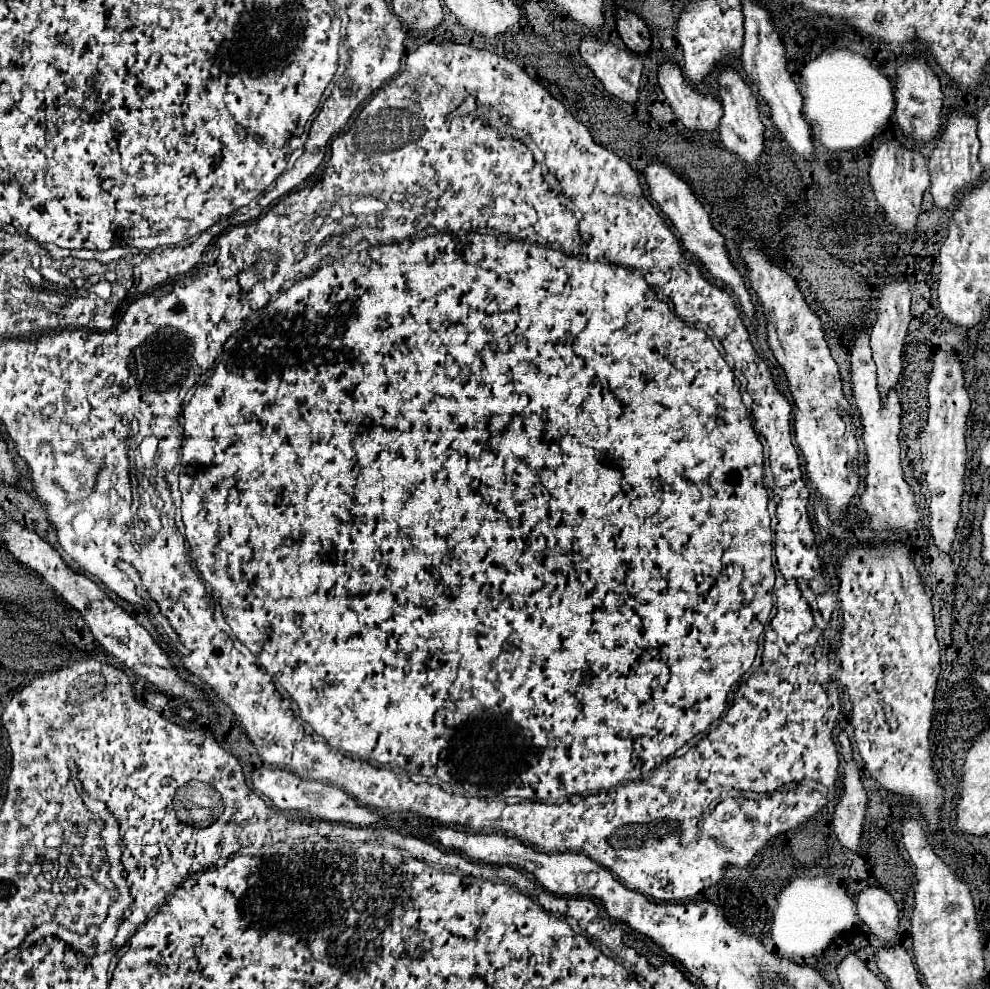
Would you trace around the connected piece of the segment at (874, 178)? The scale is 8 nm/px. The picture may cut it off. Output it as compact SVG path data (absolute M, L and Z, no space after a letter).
M883 139L873 153L871 159L871 185L875 191L875 197L879 205L885 211L885 219L893 223L899 231L909 233L915 229L917 215L921 211L921 199L925 189L929 187L929 171L927 171L927 159L915 151L905 147L897 139Z

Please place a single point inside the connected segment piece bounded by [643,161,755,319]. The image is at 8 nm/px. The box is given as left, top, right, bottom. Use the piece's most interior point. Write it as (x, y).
(673, 195)

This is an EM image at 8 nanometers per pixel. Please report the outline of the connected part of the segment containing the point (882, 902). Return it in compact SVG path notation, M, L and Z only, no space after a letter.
M875 885L863 887L857 897L857 915L863 923L869 925L869 929L875 933L875 937L883 945L893 945L897 943L897 927L899 927L899 911L891 895Z

